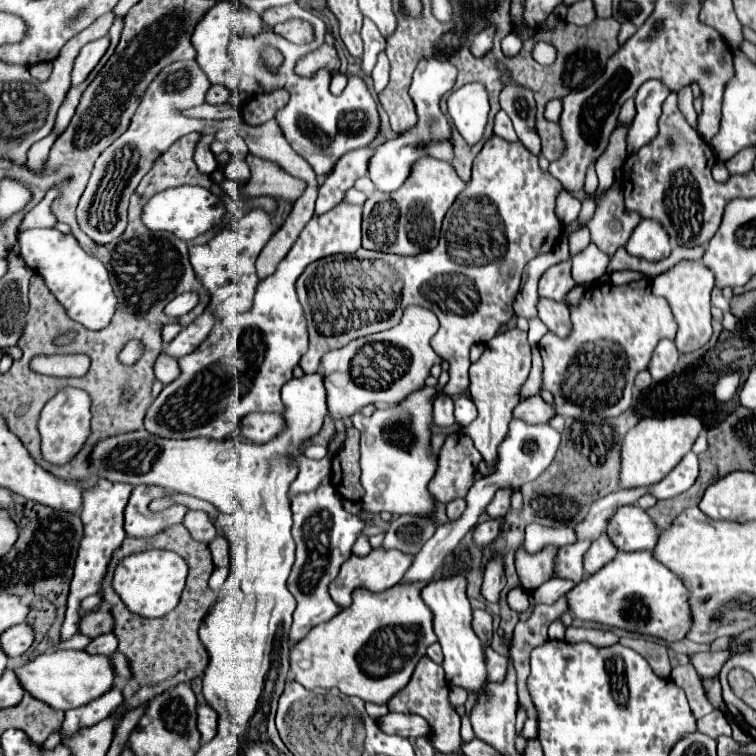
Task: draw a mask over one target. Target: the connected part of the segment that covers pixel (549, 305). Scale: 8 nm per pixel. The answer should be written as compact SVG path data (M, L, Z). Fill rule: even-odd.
M540 298L538 302L538 316L548 326L548 330L560 338L568 338L568 332L572 332L570 322L570 310L564 302L554 302L548 298Z

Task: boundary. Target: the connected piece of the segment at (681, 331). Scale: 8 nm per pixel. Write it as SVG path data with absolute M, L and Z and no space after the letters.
M682 260L674 268L656 276L656 286L652 280L652 294L668 300L672 314L678 322L676 348L680 354L690 354L700 350L712 338L712 314L710 314L710 292L714 288L714 274L702 264L694 260Z

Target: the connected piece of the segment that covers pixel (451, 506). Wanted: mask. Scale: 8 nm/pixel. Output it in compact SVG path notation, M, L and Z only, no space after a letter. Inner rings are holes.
M456 498L456 500L448 502L448 504L446 504L446 514L448 514L448 520L458 520L458 518L460 518L460 514L464 512L464 508L466 508L464 498Z

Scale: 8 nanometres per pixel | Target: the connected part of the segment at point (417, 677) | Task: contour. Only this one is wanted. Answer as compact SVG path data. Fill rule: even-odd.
M424 656L418 662L408 686L404 690L400 690L400 694L396 694L388 702L388 708L394 710L394 712L408 712L408 714L418 714L418 716L426 718L430 728L432 728L430 740L432 740L434 748L440 750L442 754L456 754L458 752L458 748L462 744L462 738L460 738L460 716L448 704L448 682L444 678L442 666L432 662L428 656Z

